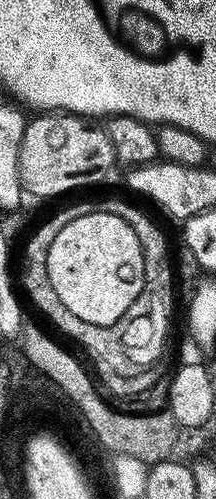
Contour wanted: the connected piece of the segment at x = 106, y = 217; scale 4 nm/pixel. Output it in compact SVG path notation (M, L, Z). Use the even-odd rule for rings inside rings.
M92 212L84 217L74 217L74 221L70 221L70 225L50 241L46 269L50 285L54 285L54 293L58 293L62 305L94 329L114 325L114 321L134 305L138 293L142 293L144 288L142 245L138 245L138 236L127 221L112 212Z

